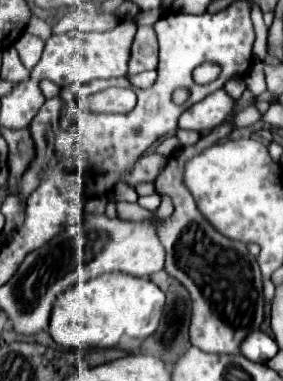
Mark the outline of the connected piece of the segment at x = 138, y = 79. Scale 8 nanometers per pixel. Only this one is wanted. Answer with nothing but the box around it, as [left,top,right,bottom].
[128,72,156,88]

